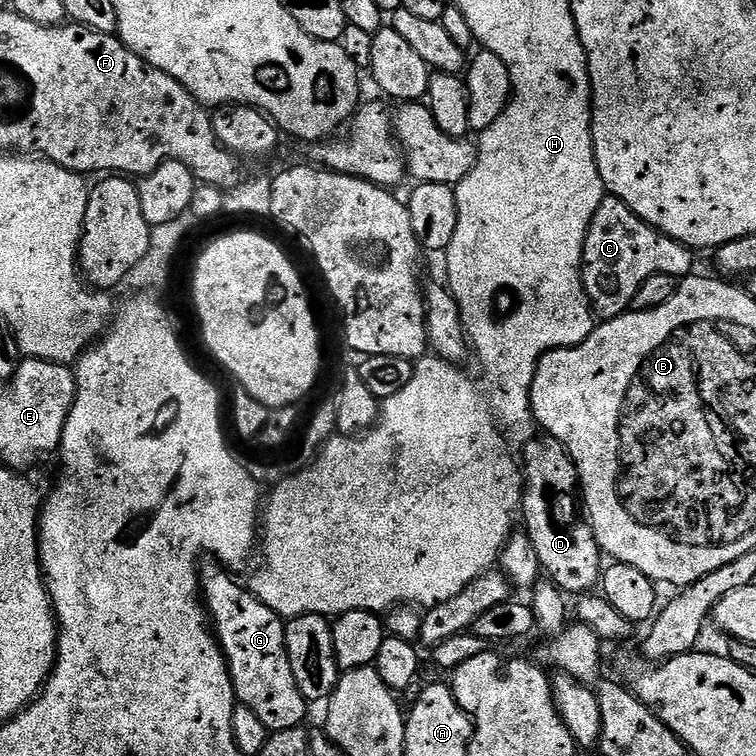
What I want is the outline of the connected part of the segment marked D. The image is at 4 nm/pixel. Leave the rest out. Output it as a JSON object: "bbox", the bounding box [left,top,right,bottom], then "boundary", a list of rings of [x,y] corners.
{"bbox":[522,439,602,594],"boundary":[[[543,439],[530,441],[524,448],[524,460],[522,456],[522,475],[526,481],[522,524],[524,520],[523,527],[547,579],[565,594],[588,594],[602,580],[600,545],[596,542],[591,524],[578,507],[578,481],[572,459],[557,440]]]}

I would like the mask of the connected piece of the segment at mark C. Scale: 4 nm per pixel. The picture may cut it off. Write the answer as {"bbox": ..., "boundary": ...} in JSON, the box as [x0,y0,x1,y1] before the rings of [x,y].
{"bbox":[582,195,693,318],"boundary":[[[605,195],[598,210],[594,210],[584,243],[582,278],[593,313],[600,318],[611,318],[629,311],[634,294],[638,294],[638,286],[642,286],[646,278],[654,278],[654,274],[677,278],[693,275],[692,256],[693,249],[651,228],[626,206],[626,202],[617,196]]]}

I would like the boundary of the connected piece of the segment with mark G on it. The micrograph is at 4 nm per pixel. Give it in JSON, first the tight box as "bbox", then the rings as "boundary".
{"bbox":[199,562,310,733],"boundary":[[[204,562],[199,569],[204,606],[214,635],[228,660],[237,701],[254,710],[269,733],[301,727],[310,704],[298,690],[298,682],[294,682],[294,670],[290,670],[284,633],[285,617],[270,610],[270,606],[263,604],[245,585],[243,588],[232,577],[235,575],[219,563]]]}

